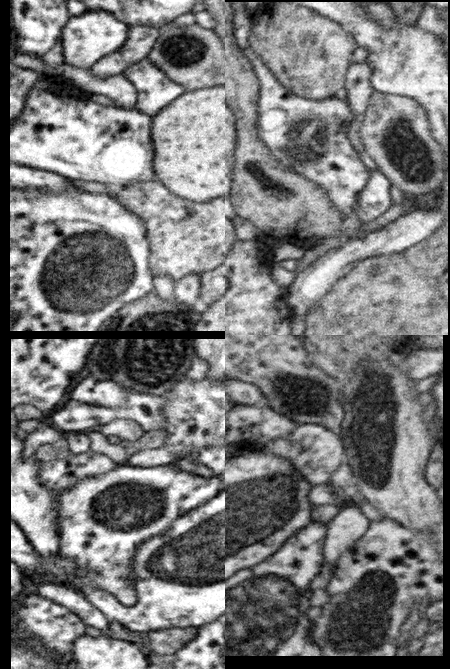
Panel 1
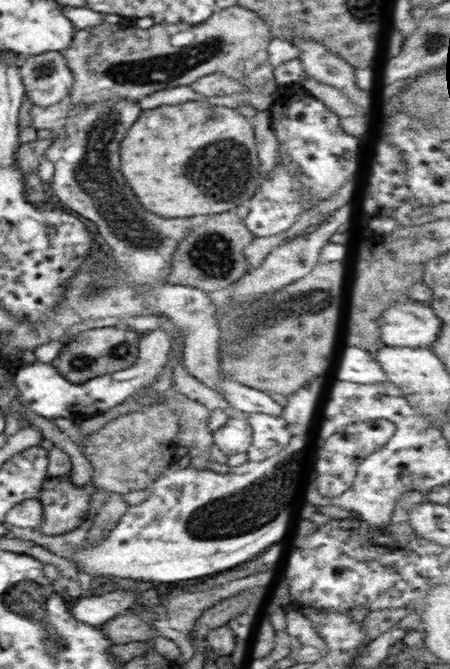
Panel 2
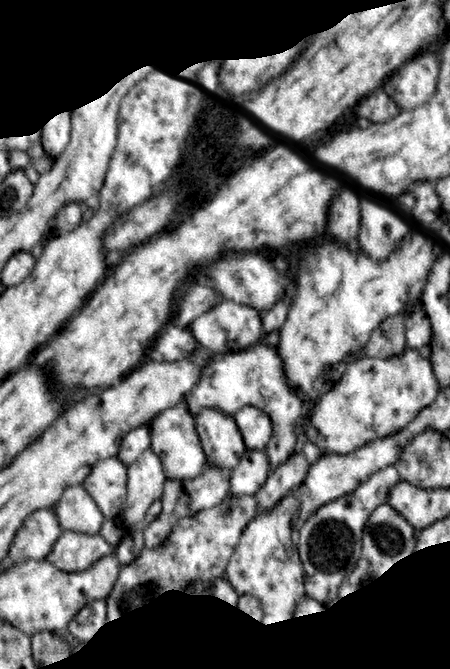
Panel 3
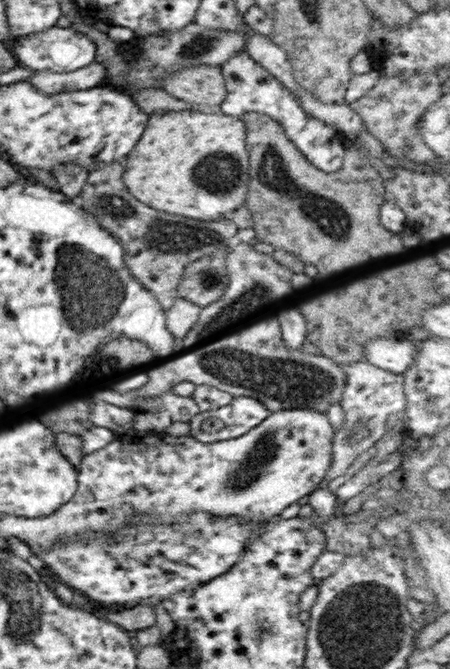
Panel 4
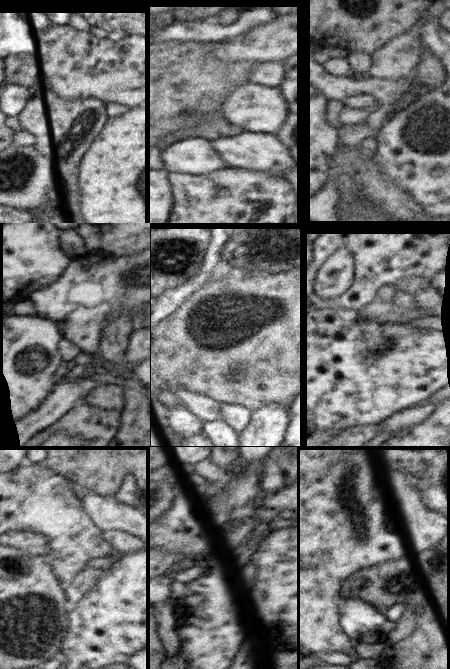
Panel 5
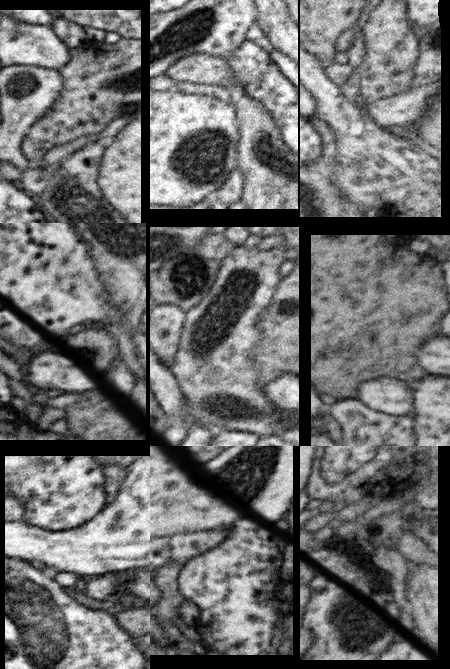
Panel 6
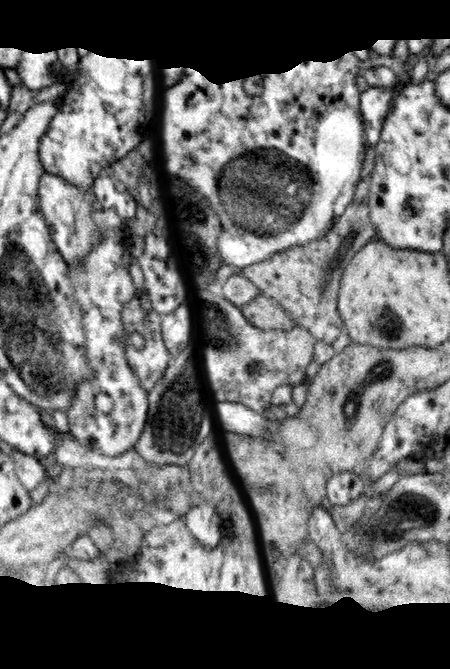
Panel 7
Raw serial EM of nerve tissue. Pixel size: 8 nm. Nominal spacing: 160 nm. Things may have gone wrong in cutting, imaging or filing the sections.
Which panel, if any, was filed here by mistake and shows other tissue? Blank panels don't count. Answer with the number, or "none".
3

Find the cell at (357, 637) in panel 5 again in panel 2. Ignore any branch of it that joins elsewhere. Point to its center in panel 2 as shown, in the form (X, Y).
(43, 391)

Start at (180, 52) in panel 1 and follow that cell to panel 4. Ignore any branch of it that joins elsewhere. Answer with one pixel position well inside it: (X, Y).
(199, 85)

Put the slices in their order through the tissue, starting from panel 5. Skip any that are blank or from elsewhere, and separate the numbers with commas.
5, 2, 6, 4, 7, 1

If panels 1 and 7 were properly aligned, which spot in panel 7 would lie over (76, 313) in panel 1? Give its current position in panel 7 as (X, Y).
(222, 179)

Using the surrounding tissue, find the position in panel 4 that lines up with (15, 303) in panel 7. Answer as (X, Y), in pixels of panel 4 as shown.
(187, 544)

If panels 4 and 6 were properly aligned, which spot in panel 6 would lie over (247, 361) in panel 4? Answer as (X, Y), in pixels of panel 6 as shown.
(240, 398)

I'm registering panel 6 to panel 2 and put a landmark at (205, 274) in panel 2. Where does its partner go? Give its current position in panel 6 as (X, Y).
(178, 288)

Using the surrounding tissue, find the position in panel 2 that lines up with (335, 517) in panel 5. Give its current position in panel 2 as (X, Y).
(21, 300)

